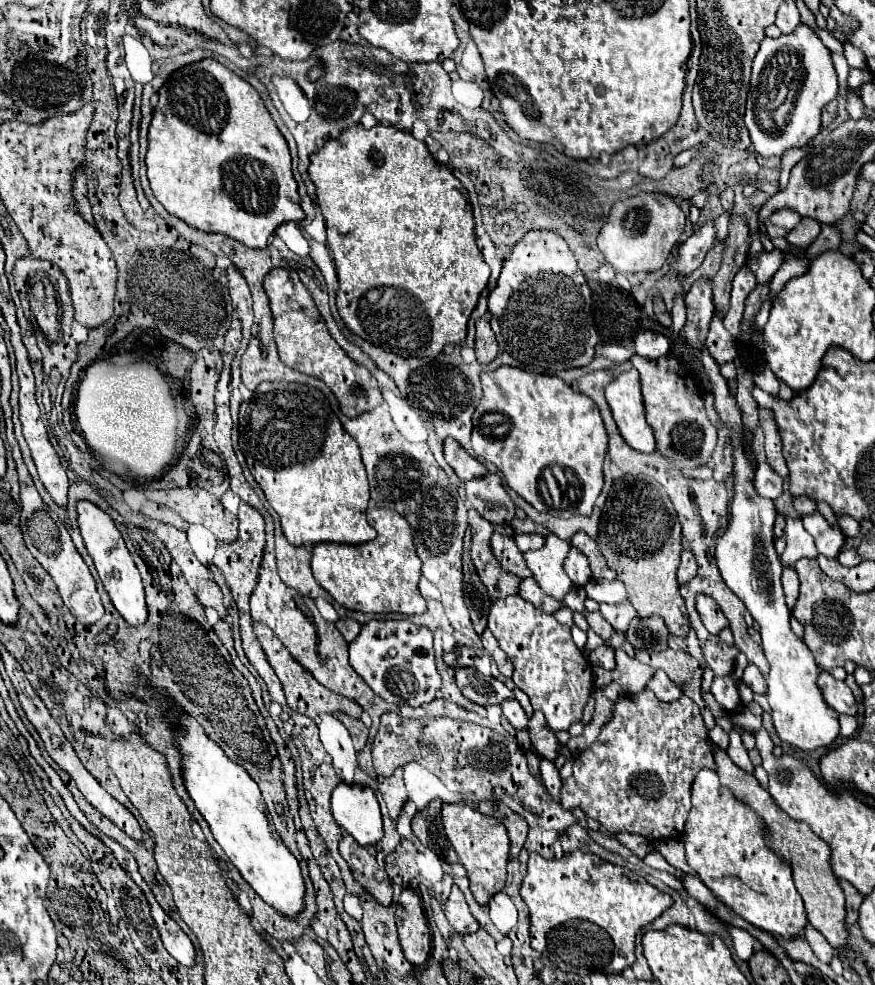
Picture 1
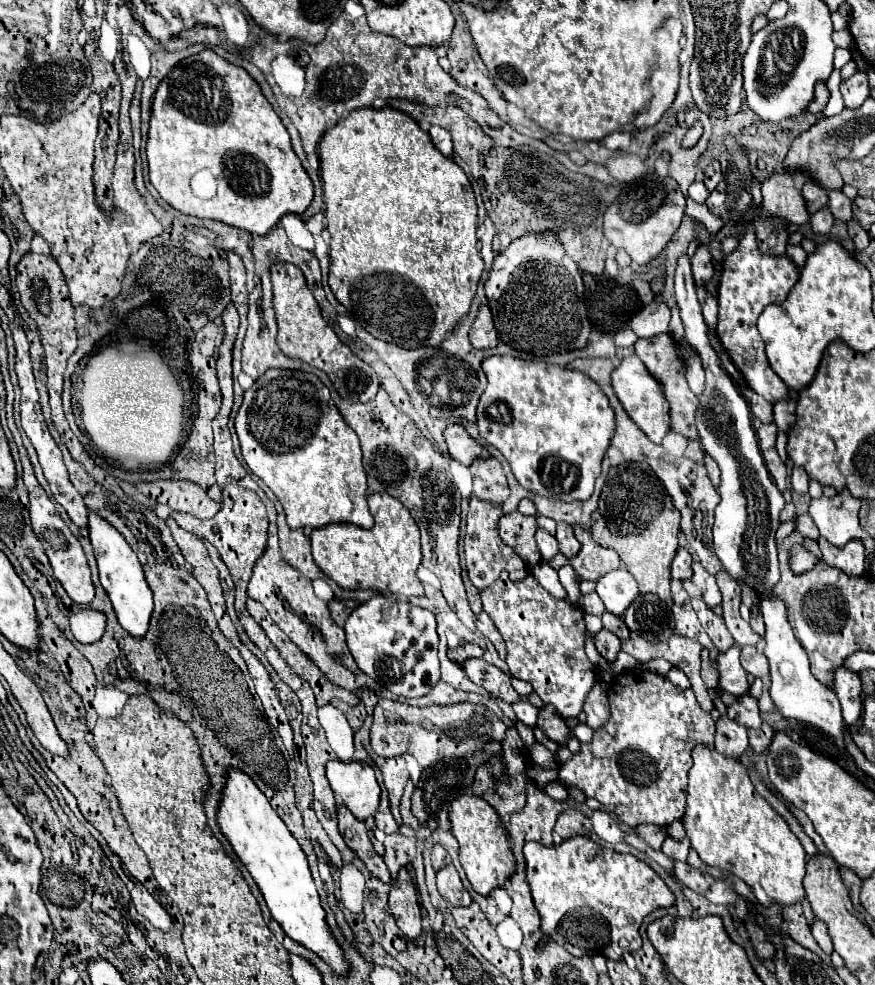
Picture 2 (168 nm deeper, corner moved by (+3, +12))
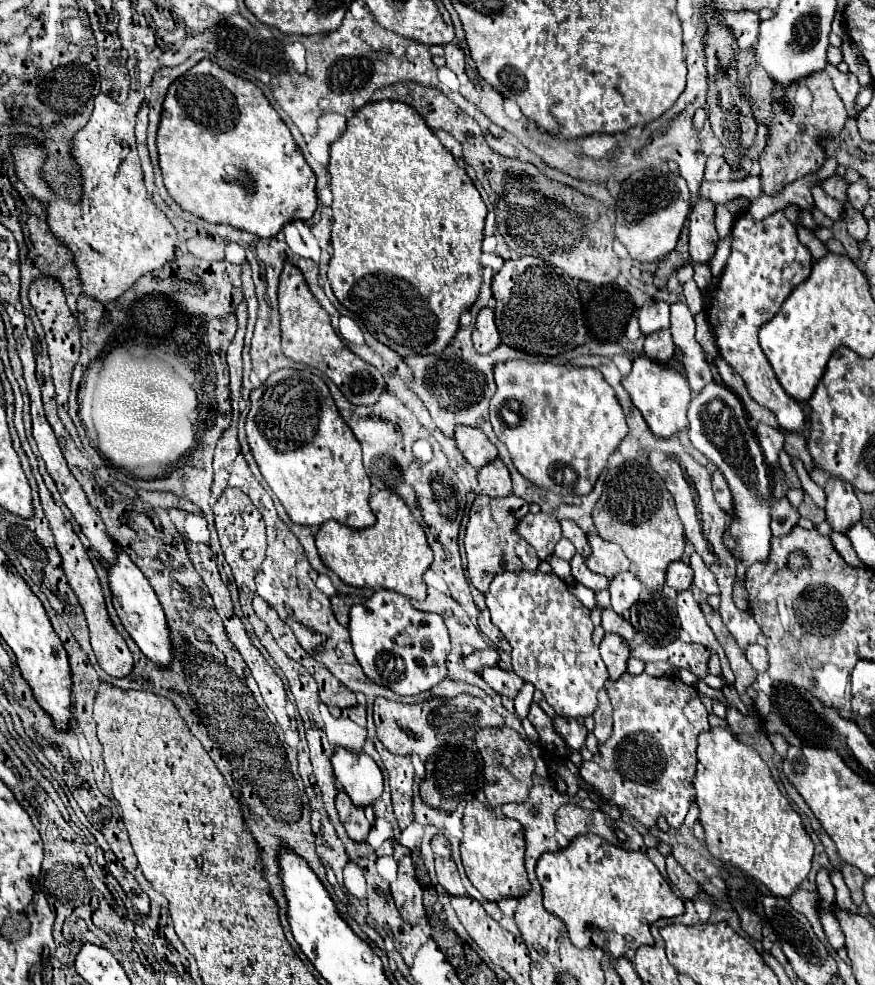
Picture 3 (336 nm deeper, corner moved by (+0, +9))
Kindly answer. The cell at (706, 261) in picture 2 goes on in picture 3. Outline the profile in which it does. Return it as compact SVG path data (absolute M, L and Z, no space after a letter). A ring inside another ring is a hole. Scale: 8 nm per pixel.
M700 199L690 217L690 259L694 263L708 263L716 251L716 241L714 203Z

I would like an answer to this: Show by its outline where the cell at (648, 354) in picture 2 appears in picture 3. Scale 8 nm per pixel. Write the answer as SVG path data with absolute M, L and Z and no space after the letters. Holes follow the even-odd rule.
M668 329L656 331L654 335L646 337L644 355L656 363L666 363L674 355L674 341Z

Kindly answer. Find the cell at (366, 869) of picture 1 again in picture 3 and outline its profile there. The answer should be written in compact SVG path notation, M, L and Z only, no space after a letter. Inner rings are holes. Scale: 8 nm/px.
M338 791L338 795L336 795L336 809L340 813L340 821L342 821L348 837L356 843L366 841L368 833L370 833L370 823L364 817L364 809L356 807L344 791Z

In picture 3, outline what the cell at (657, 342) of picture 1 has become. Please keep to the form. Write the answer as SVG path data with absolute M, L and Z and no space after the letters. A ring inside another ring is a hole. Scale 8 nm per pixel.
M664 301L646 303L640 309L638 323L640 323L640 331L644 335L650 335L650 333L660 331L660 329L668 329L670 327L670 305Z

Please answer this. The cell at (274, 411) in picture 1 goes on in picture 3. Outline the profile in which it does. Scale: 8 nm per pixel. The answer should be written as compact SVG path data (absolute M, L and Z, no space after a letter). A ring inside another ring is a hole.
M310 369L274 371L250 393L246 439L268 487L284 505L292 523L320 527L334 519L364 529L376 517L368 505L370 479L362 465L362 449L340 417L328 385Z

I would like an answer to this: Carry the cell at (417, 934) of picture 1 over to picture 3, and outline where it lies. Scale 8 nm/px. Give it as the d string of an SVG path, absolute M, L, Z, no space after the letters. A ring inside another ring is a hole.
M402 857L398 863L398 879L390 885L394 903L406 923L418 923L420 917L424 917L424 905L422 905L422 889L416 881L414 863L410 857Z

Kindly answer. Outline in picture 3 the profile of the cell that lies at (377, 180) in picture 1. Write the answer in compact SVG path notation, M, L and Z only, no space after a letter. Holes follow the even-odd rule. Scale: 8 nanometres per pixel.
M378 101L368 103L362 107L346 125L346 131L332 143L330 147L330 191L334 195L332 203L332 259L328 263L328 281L332 285L332 291L336 299L354 313L356 319L360 319L366 329L384 345L394 349L398 355L428 355L428 353L442 353L454 333L458 331L458 319L464 311L468 311L474 301L478 299L480 287L482 287L482 265L480 265L480 243L484 233L484 217L486 217L486 205L476 191L472 179L466 175L462 167L456 165L454 157L442 147L434 131L424 123L424 119L406 103L400 101Z

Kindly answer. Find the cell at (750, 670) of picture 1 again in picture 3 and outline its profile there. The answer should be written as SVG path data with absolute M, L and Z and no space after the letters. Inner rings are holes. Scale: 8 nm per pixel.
M758 643L748 645L748 649L746 649L746 659L748 659L748 663L750 663L758 673L762 673L762 671L768 669L768 653L766 653L766 649L760 647Z

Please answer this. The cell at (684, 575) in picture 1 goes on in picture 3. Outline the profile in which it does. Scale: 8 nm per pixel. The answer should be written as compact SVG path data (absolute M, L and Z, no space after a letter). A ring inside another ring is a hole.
M674 561L668 567L666 573L666 585L670 585L676 591L684 591L692 585L692 569L684 561Z

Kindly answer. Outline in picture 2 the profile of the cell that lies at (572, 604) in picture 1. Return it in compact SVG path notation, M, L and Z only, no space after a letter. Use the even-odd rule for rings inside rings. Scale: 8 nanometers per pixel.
M547 562L537 564L537 568L531 568L531 574L537 576L537 580L547 588L549 594L553 594L553 596L557 596L557 598L565 598L565 596L567 596L563 584L559 582L557 570L553 570Z

